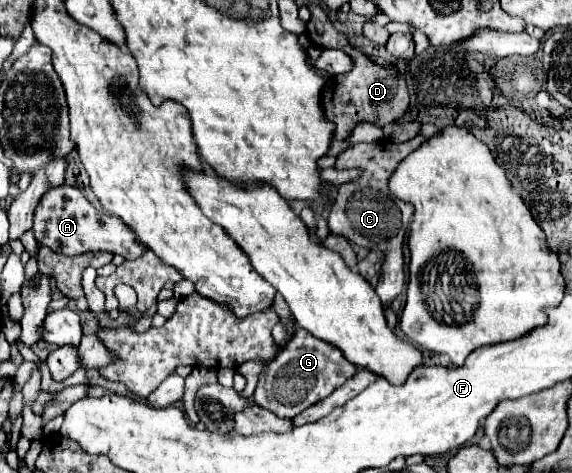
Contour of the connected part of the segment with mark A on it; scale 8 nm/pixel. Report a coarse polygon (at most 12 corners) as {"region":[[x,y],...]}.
{"region":[[54,187],[34,209],[40,245],[70,257],[144,247],[122,219],[78,189]]}

